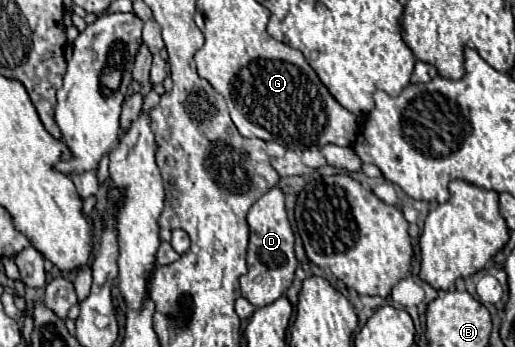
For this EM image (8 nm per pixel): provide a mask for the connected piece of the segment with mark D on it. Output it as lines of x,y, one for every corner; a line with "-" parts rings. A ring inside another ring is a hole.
271,188
265,192
249,210
249,254
247,254
247,274
239,278
241,294
255,308
263,308
277,298
281,298
293,282
293,274
297,268
297,260
293,254
293,230
285,212
285,194
279,188

